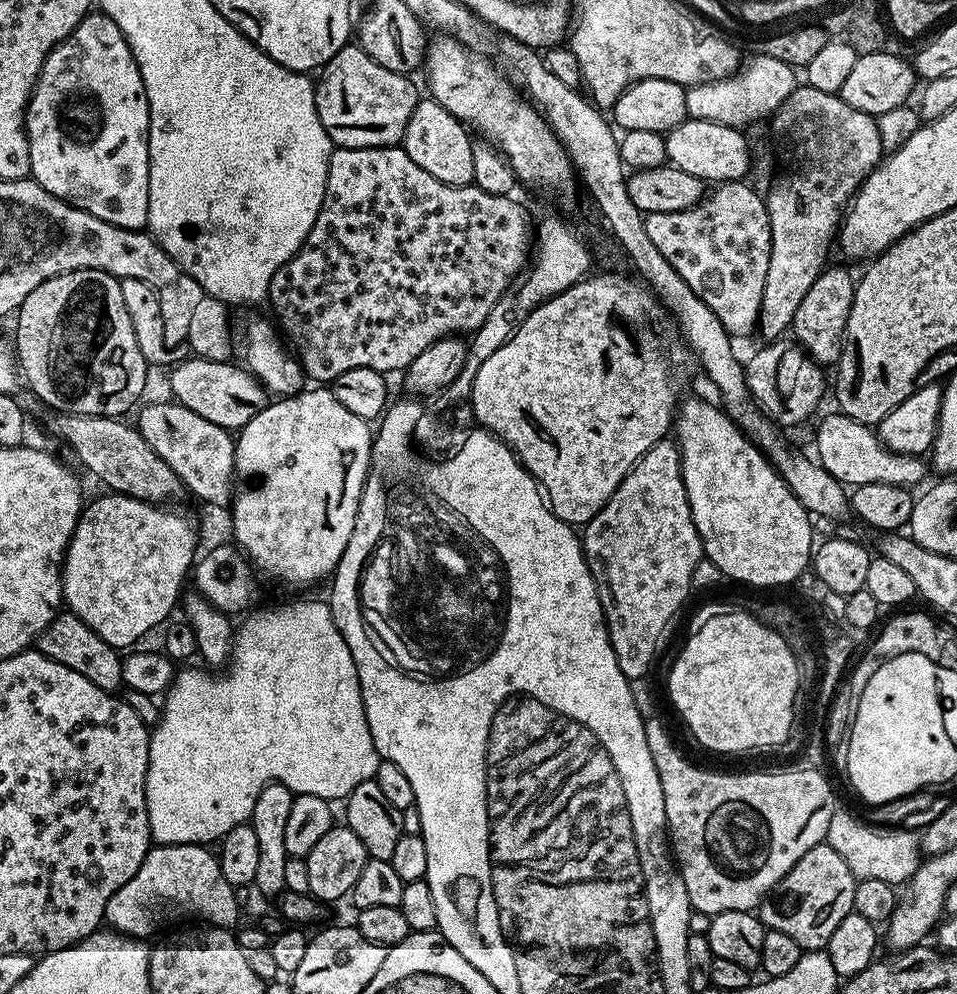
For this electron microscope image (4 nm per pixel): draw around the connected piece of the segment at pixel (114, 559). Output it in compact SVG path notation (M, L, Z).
M104 494L108 496L100 496L92 505L85 507L81 511L80 518L76 522L76 531L72 533L68 539L68 547L62 557L62 575L60 577L60 590L62 593L63 603L66 605L67 611L72 612L82 622L86 622L86 626L90 626L90 630L94 630L103 638L111 648L117 650L125 650L131 644L136 644L151 628L156 628L168 616L168 611L176 604L176 598L180 594L180 586L184 582L184 575L189 575L190 569L194 564L194 557L197 555L198 536L192 528L179 516L176 512L163 512L163 507L157 506L152 502L136 500L133 496L121 496L119 494Z

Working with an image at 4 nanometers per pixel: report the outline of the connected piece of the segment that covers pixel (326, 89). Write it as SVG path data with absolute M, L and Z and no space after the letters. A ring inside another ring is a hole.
M352 42L345 44L342 50L338 50L338 54L334 54L334 58L326 65L327 72L328 77L316 88L316 109L333 145L341 148L390 148L403 141L418 99L415 86L407 80L404 72L378 66L374 58L367 56Z

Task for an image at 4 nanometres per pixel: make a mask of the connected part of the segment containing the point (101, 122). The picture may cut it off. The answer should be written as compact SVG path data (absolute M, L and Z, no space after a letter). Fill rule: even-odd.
M103 14L85 16L75 30L74 35L53 48L44 62L44 70L40 73L35 89L26 108L26 131L28 133L28 167L31 179L43 186L52 196L89 212L94 218L113 224L121 230L140 230L148 223L148 99L142 82L140 68L125 40L122 30L110 17Z

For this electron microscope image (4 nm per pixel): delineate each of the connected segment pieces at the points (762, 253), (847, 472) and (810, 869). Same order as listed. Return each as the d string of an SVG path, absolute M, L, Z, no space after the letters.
M744 182L722 184L715 189L713 196L711 193L697 208L681 212L649 212L644 216L646 235L658 248L658 254L662 254L662 258L666 258L666 262L670 262L670 266L682 276L686 286L690 286L690 290L698 294L698 298L702 298L710 310L714 310L718 322L722 322L728 335L733 338L757 331L772 249L772 231L765 197L746 185Z
M833 410L829 416L821 418L820 425L816 428L814 456L820 467L825 468L835 480L845 486L912 486L908 484L916 484L924 476L923 459L889 452L869 425L860 424L839 410Z
M825 842L814 846L814 850L806 850L806 854L802 854L802 858L798 858L798 862L792 867L790 874L786 874L786 878L782 878L780 887L775 889L770 902L760 905L758 915L764 921L765 929L790 934L790 938L794 938L794 942L798 942L800 949L824 950L827 949L830 934L834 934L838 922L842 922L842 918L846 918L846 914L853 912L854 890L857 883L856 875L850 870L850 866L846 866L846 862L842 862L842 856Z

